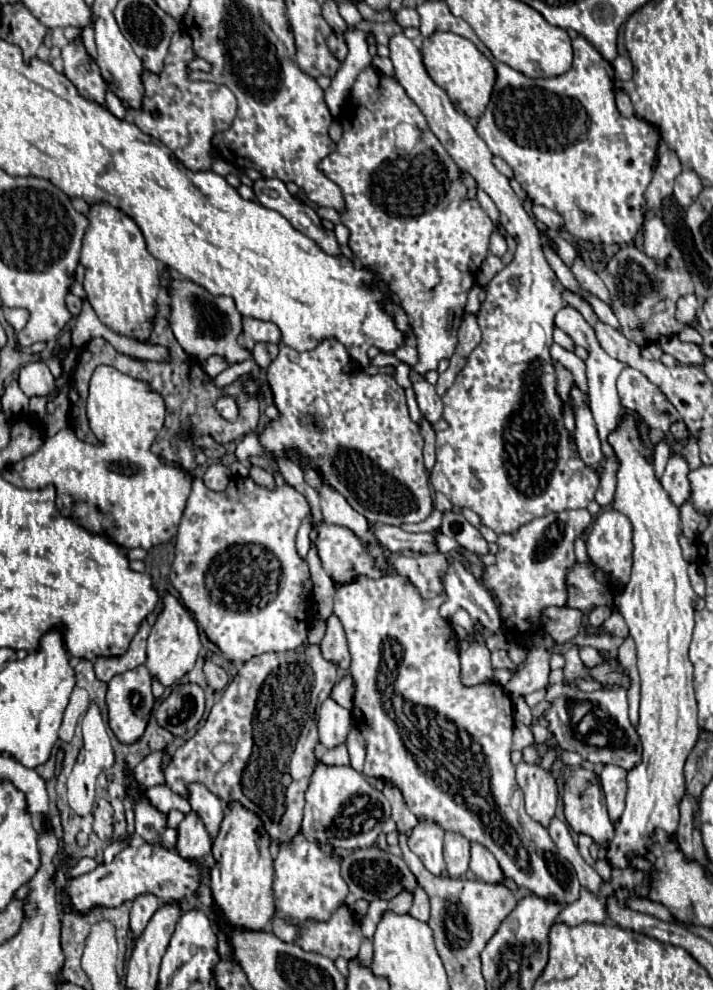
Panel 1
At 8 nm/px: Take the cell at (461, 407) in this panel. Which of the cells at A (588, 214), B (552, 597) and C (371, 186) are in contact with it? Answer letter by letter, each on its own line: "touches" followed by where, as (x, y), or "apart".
A: touches (483, 139)
B: touches (542, 516)
C: touches (427, 122)

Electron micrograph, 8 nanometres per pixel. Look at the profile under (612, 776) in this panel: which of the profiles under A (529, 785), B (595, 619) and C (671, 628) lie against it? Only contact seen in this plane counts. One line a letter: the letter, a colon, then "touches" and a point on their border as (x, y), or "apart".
A: apart
B: apart
C: touches (625, 798)

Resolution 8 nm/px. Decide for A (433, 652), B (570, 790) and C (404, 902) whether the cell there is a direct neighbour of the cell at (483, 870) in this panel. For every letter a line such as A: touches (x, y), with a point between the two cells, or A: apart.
A: touches (492, 854)
B: apart
C: apart

